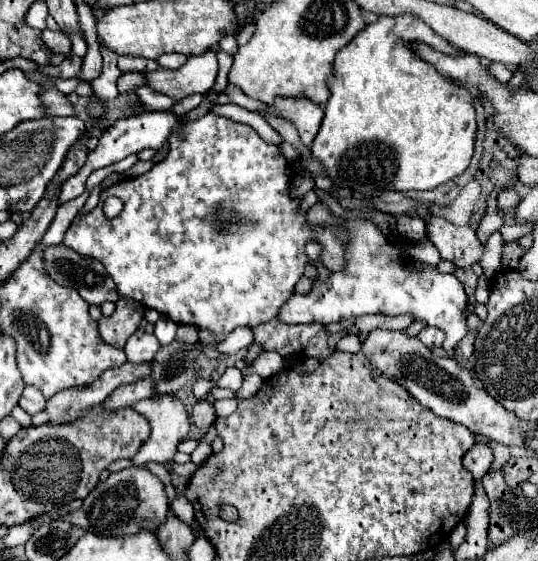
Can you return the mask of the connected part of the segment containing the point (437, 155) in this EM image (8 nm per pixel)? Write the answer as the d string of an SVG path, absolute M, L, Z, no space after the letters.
M379 16L377 22L367 24L343 50L335 56L335 74L329 78L331 98L325 104L321 128L311 144L313 158L327 170L333 182L349 188L355 196L379 198L383 192L433 190L459 174L463 174L473 156L475 142L475 108L473 94L443 78L431 64L415 56L405 42L407 34L433 34L433 46L439 52L453 54L453 46L441 40L427 24L415 16Z

